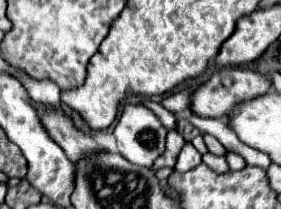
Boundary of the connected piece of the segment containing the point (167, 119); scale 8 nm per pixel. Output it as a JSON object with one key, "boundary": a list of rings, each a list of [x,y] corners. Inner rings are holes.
{"boundary":[[[150,99],[144,101],[144,105],[154,112],[154,114],[161,120],[163,126],[167,129],[175,129],[177,120],[175,116],[166,110],[161,103],[151,101]]]}

